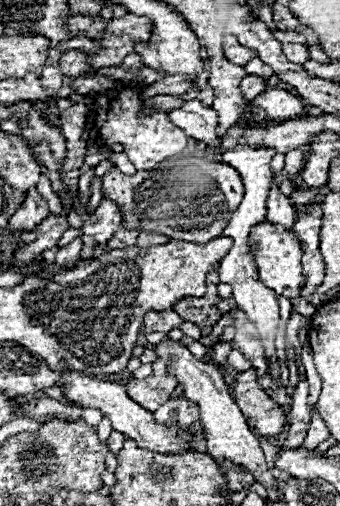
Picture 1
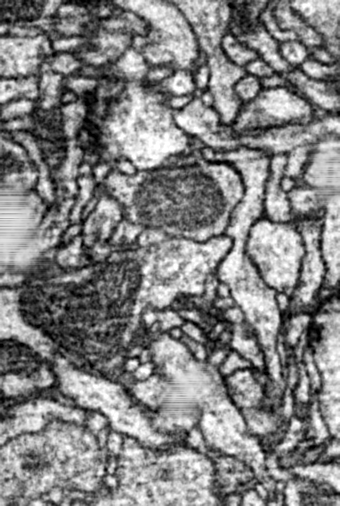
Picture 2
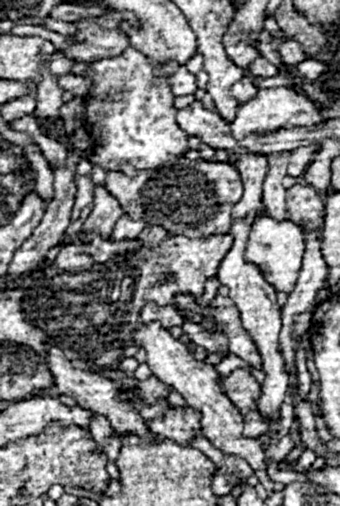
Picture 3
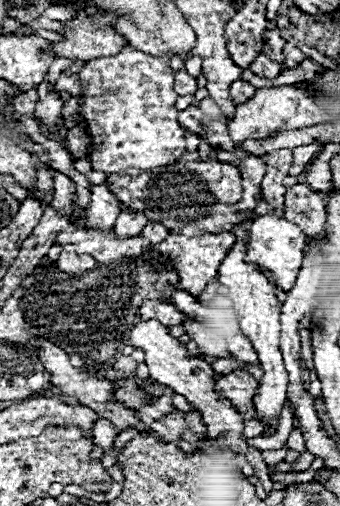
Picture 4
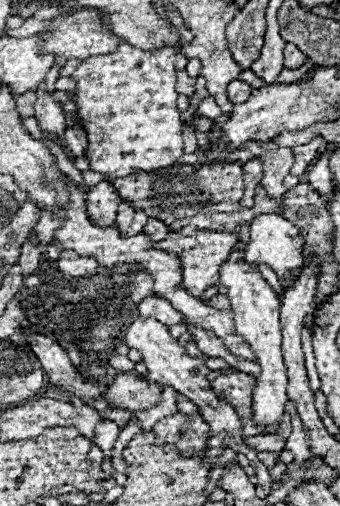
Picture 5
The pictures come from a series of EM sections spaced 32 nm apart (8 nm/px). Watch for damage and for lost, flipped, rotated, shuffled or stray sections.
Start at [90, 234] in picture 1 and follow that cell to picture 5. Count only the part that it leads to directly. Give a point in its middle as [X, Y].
[103, 201]

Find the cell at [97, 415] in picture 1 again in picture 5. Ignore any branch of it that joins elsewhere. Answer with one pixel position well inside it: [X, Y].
[107, 434]

